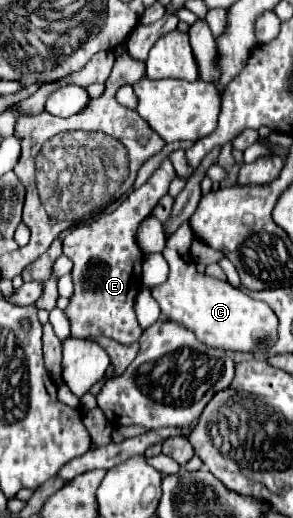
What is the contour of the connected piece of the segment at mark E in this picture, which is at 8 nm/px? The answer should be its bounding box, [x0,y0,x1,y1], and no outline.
[64,160,176,344]

